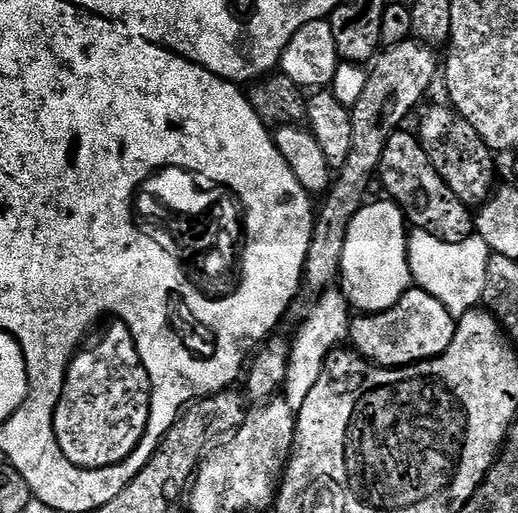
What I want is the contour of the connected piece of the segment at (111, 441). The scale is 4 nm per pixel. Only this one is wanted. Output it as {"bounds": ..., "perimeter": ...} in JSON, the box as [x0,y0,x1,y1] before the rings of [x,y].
{"bounds":[52,319,152,468],"perimeter":[[[113,319],[108,323],[112,324],[105,323],[72,357],[64,374],[60,400],[56,403],[52,415],[54,434],[62,454],[79,468],[105,468],[122,462],[131,454],[134,446],[142,442],[142,434],[150,418],[152,387],[146,374],[146,366],[142,366],[142,358],[138,354],[134,338],[121,320]]]}

